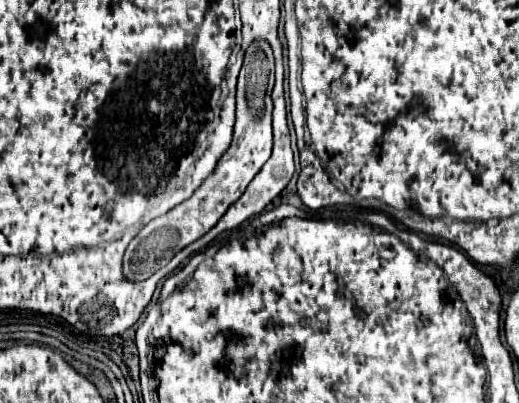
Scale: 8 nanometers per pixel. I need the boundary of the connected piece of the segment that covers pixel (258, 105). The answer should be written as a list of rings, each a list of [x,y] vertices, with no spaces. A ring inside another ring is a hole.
[[[256,40],[244,58],[244,66],[238,76],[238,94],[236,94],[236,124],[234,138],[230,148],[218,160],[214,172],[202,186],[186,200],[182,206],[172,208],[164,216],[158,216],[130,242],[124,254],[124,274],[128,280],[146,280],[156,270],[166,266],[170,258],[204,236],[224,214],[226,210],[244,194],[250,180],[260,172],[264,162],[270,158],[270,132],[272,132],[272,92],[274,86],[274,56],[272,48],[264,40]]]

